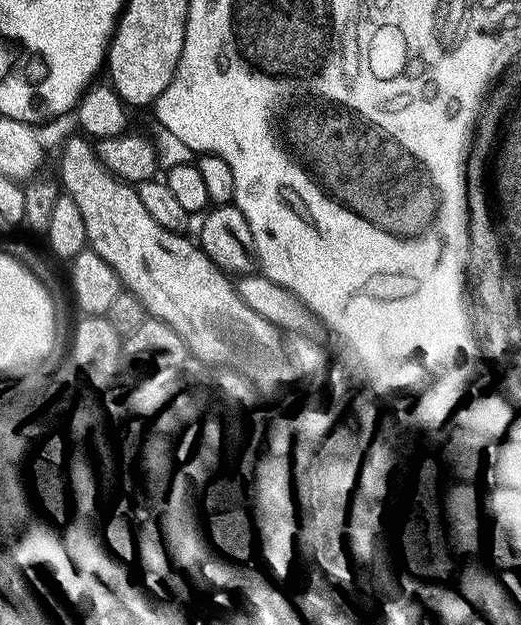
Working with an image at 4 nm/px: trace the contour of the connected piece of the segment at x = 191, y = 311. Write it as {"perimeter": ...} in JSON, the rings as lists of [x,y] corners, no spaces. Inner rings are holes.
{"perimeter":[[[76,133],[73,139],[65,141],[64,152],[60,155],[58,183],[63,194],[69,195],[74,205],[78,205],[82,221],[86,221],[86,237],[90,250],[98,253],[102,261],[112,266],[121,284],[131,295],[136,295],[138,301],[142,301],[145,312],[151,318],[166,321],[166,325],[170,325],[170,329],[174,329],[174,333],[182,337],[193,360],[242,373],[261,393],[280,391],[284,383],[292,383],[298,379],[298,372],[286,354],[285,340],[280,340],[281,329],[266,321],[266,317],[250,309],[250,305],[246,305],[246,301],[238,297],[233,280],[213,263],[212,258],[199,245],[193,240],[191,243],[190,240],[175,235],[170,228],[163,227],[148,212],[143,197],[136,192],[139,190],[131,183],[123,183],[114,178],[100,164],[96,159],[95,146],[83,134]]]}

